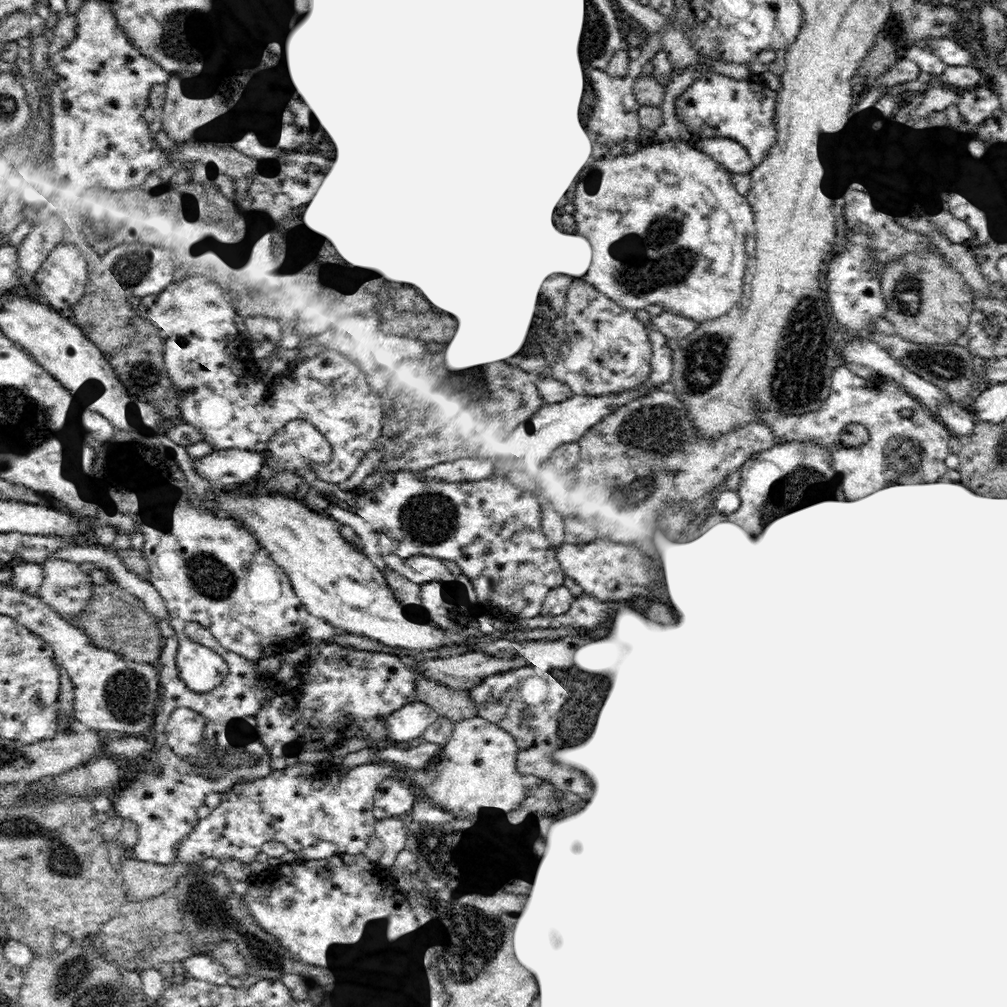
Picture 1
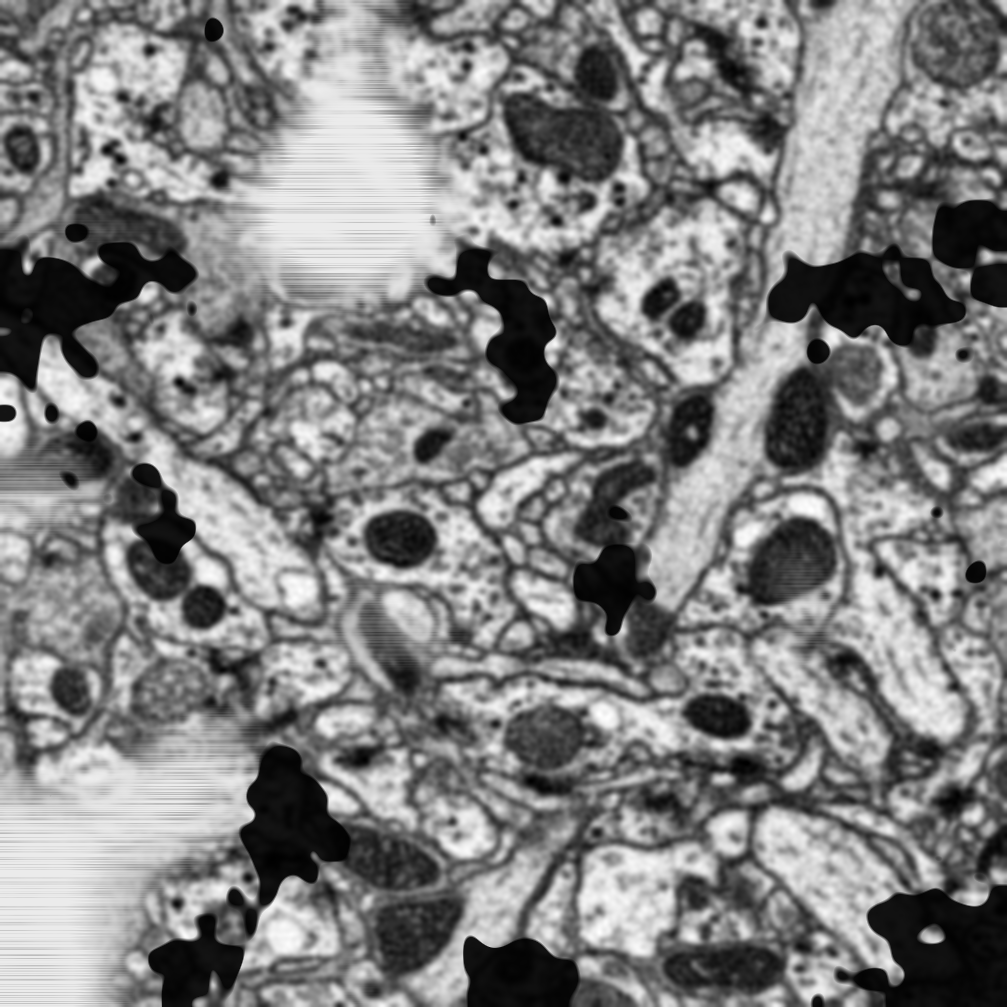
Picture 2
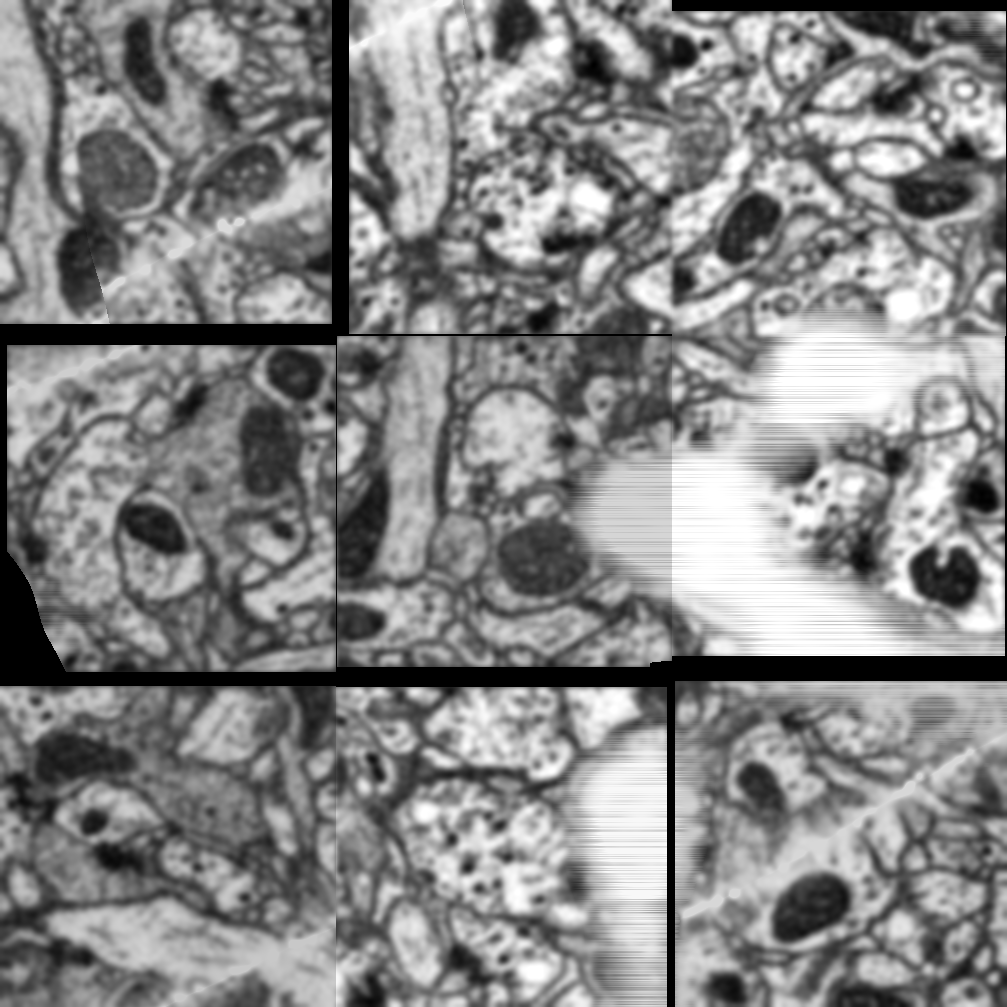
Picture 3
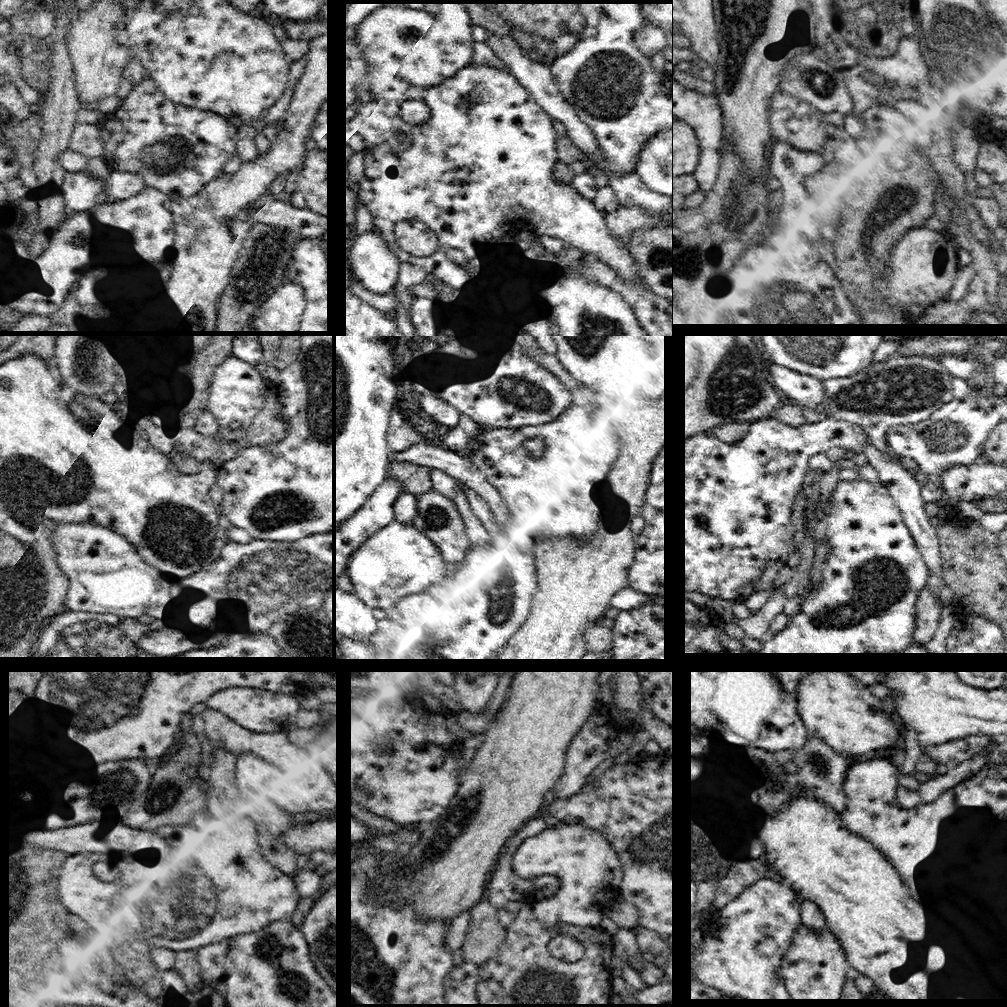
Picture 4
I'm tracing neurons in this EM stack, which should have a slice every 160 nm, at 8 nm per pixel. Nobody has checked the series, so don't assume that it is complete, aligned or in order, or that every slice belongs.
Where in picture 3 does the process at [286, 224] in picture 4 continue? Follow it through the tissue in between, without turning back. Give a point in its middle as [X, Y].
[580, 998]

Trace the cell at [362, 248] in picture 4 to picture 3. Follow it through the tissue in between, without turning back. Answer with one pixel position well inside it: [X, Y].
[719, 648]

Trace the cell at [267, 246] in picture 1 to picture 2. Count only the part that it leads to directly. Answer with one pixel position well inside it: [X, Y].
[286, 327]

